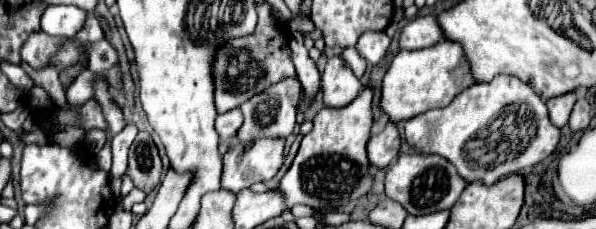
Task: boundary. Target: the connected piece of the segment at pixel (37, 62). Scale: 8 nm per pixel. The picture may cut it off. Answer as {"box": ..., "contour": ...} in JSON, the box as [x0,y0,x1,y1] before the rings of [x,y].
{"box":[20,30,66,69],"contour":[[[42,30],[34,32],[21,47],[20,55],[22,61],[28,63],[34,69],[44,69],[48,65],[48,57],[52,57],[52,53],[56,53],[56,49],[64,41],[66,39],[52,37]]]}

